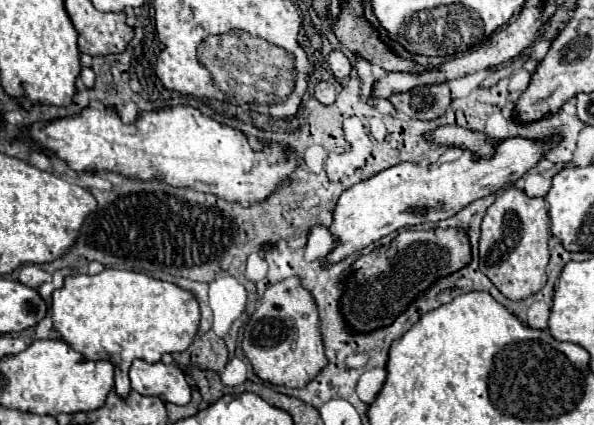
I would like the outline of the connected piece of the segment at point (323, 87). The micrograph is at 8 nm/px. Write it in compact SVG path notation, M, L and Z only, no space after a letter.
M321 80L321 82L315 86L315 98L317 98L321 104L333 104L333 102L335 102L335 86L333 86L331 82Z

